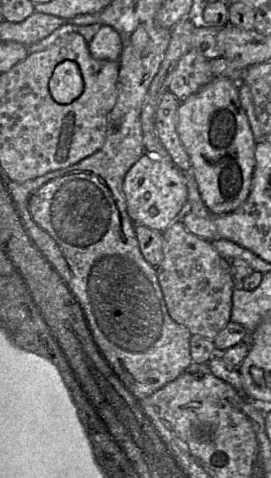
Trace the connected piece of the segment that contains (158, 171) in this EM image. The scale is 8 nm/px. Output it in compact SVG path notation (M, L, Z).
M143 154L126 173L123 190L127 212L137 225L144 225L164 232L177 219L191 211L188 201L187 174L167 156Z

